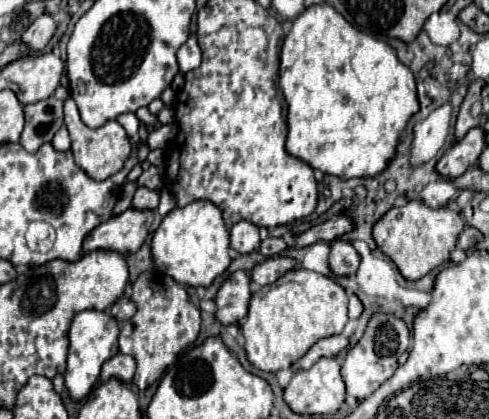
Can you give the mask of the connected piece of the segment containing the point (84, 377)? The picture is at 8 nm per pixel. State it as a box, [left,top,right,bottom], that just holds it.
[66,310,120,400]

